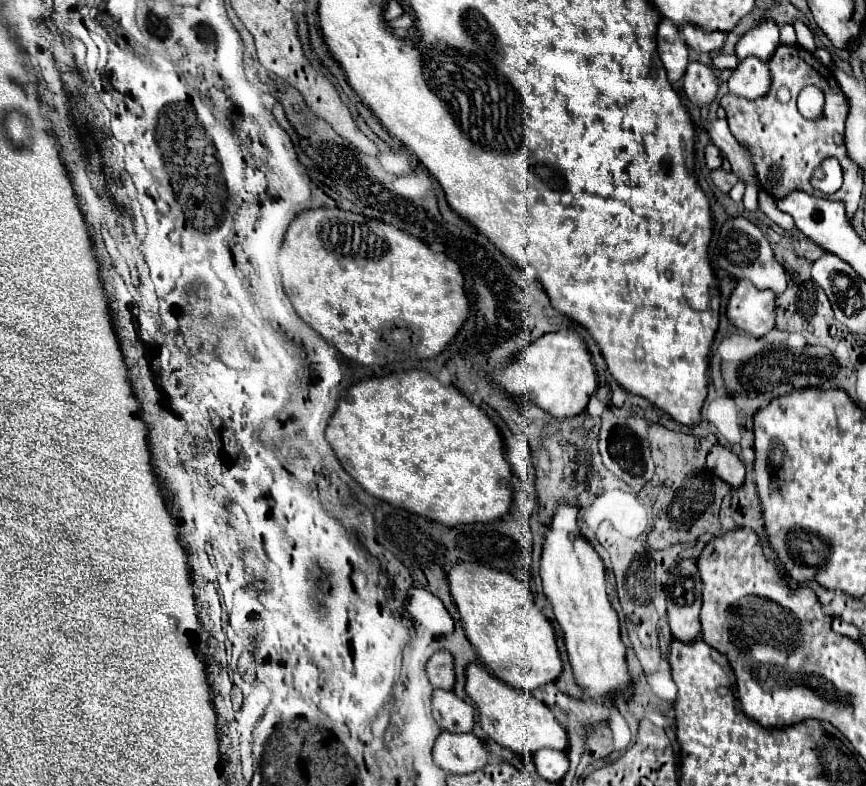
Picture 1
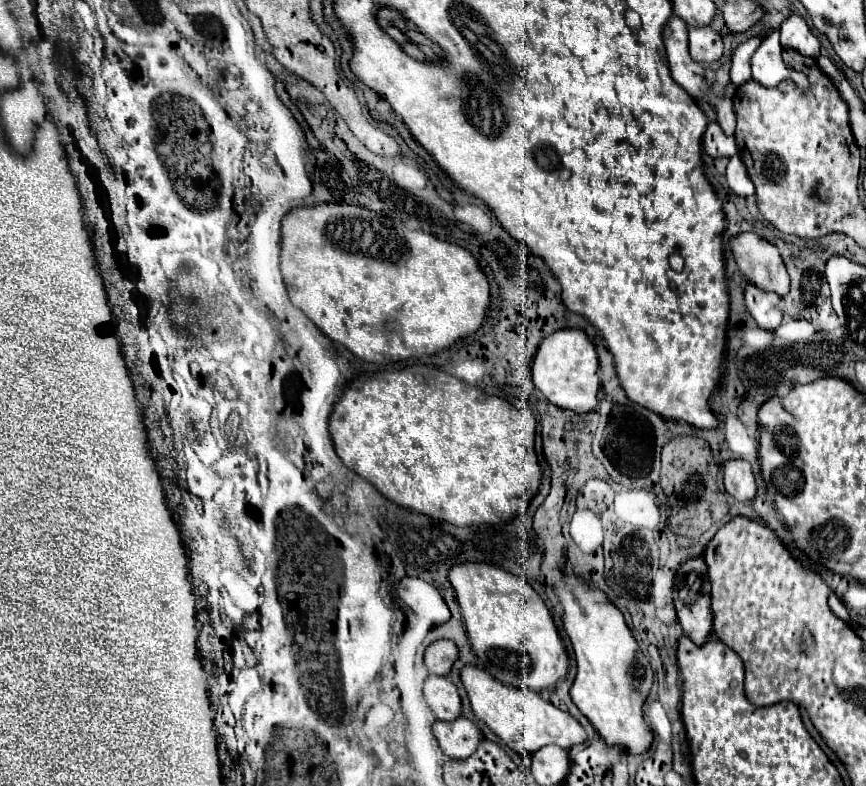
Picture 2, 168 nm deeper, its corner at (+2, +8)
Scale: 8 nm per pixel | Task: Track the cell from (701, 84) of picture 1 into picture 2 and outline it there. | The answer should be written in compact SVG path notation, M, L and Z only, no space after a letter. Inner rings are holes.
M711 27L707 29L689 29L689 53L691 59L709 67L719 61L723 55L723 41Z

